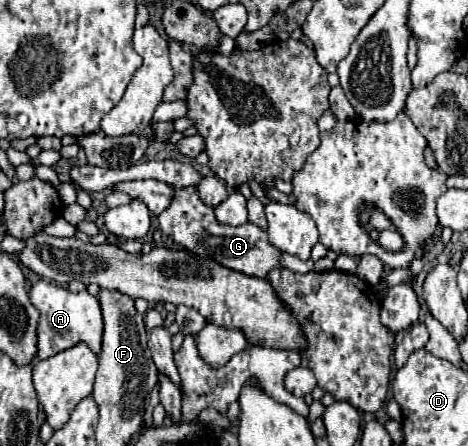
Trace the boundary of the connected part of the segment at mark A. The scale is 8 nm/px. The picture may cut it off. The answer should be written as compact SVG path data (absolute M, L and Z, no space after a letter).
M38 280L30 286L28 290L32 304L40 310L40 320L38 320L38 352L36 358L44 360L50 358L52 354L58 354L78 342L86 342L90 346L90 350L94 350L96 354L100 352L102 346L102 310L100 310L100 302L96 296L84 292L70 292L64 286L58 286L54 282L48 280Z

